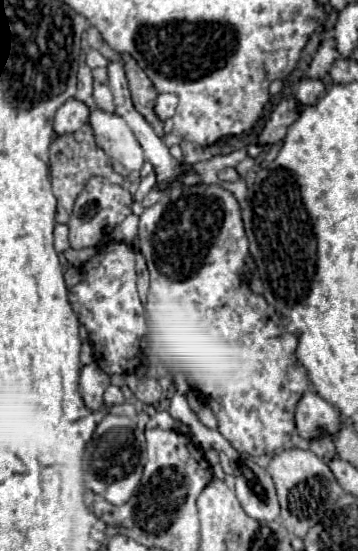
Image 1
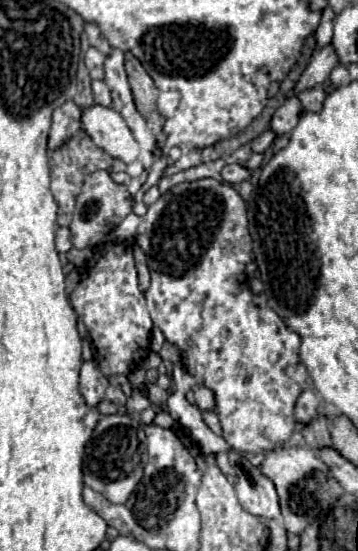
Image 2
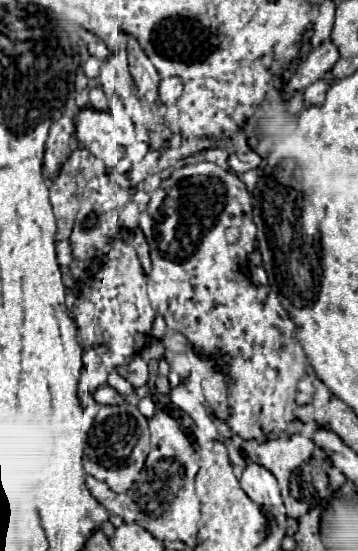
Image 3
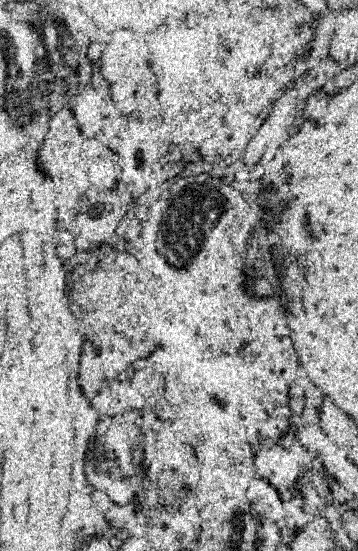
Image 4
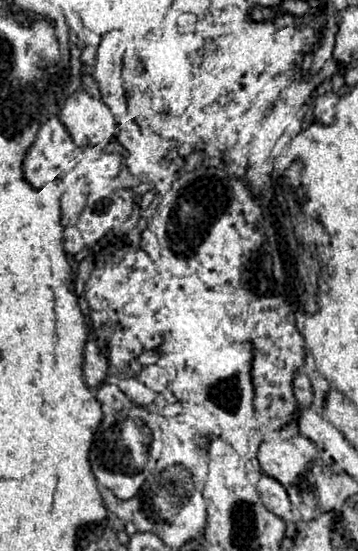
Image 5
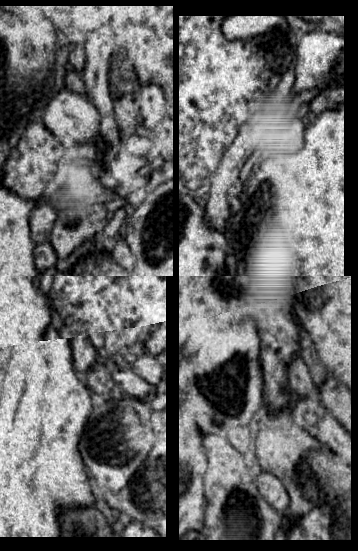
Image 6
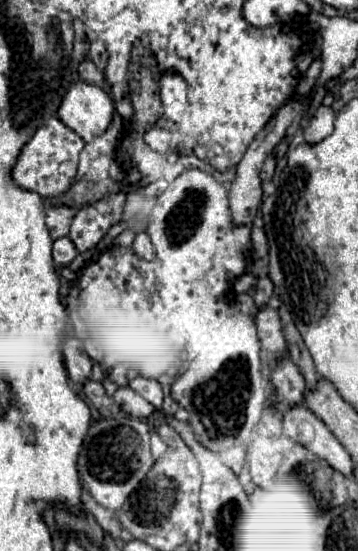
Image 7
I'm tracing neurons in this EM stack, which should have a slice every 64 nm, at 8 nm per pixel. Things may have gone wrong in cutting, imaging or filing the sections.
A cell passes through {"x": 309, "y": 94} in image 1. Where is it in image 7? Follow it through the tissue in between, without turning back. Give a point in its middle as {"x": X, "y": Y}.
{"x": 322, "y": 124}

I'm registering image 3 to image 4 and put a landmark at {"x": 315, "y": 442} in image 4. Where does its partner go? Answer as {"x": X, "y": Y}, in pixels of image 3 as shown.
{"x": 316, "y": 431}

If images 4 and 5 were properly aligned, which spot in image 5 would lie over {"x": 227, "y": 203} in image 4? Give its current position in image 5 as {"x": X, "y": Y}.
{"x": 234, "y": 197}

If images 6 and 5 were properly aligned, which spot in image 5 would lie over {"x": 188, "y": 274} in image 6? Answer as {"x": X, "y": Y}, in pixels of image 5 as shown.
{"x": 223, "y": 251}

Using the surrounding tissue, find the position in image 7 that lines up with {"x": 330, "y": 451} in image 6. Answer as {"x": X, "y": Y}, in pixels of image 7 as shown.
{"x": 324, "y": 464}

